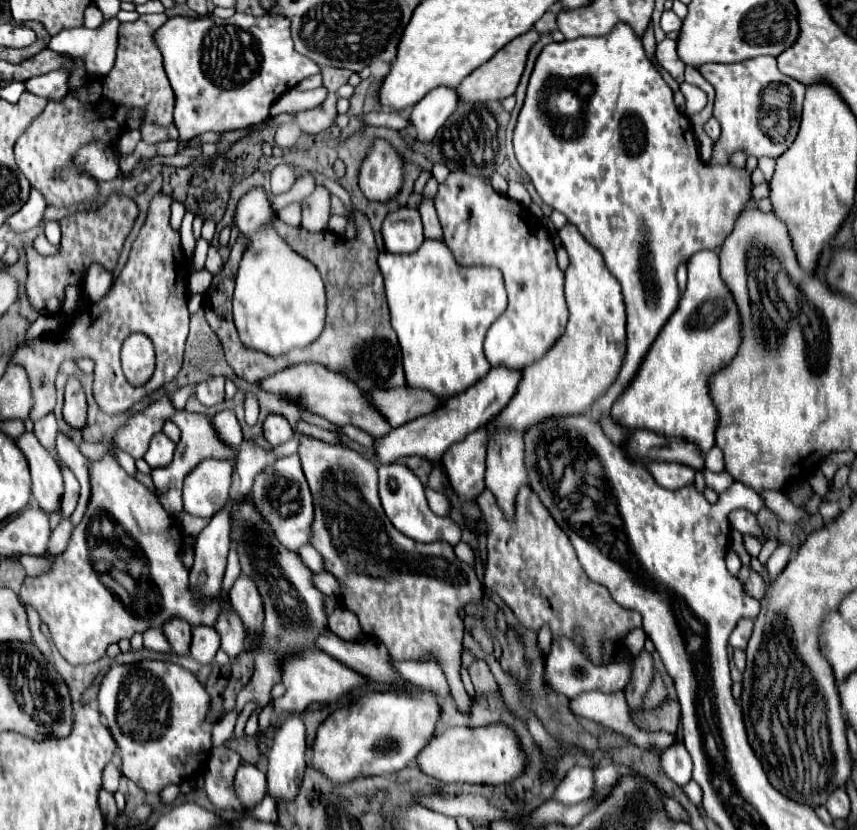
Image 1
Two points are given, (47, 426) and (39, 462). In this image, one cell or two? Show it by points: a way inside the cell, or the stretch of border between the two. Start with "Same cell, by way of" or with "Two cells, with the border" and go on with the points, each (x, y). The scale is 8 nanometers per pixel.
Two cells, with the border (33, 432), (38, 441), (50, 452), (50, 455), (58, 459)

